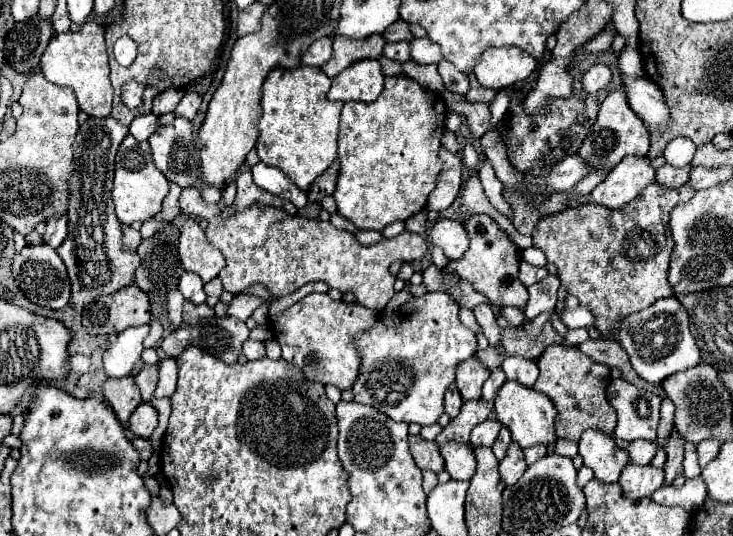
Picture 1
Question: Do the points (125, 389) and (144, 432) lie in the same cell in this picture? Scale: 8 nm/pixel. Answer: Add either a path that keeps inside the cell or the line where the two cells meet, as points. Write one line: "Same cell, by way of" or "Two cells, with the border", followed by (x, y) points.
Two cells, with the border (126, 426), (128, 424), (130, 416), (133, 414), (133, 411), (135, 411), (135, 409), (142, 402)

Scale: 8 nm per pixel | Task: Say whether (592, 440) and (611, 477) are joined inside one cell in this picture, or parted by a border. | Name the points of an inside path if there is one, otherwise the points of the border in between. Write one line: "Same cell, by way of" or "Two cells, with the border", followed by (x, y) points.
Same cell, by way of (605, 458)

